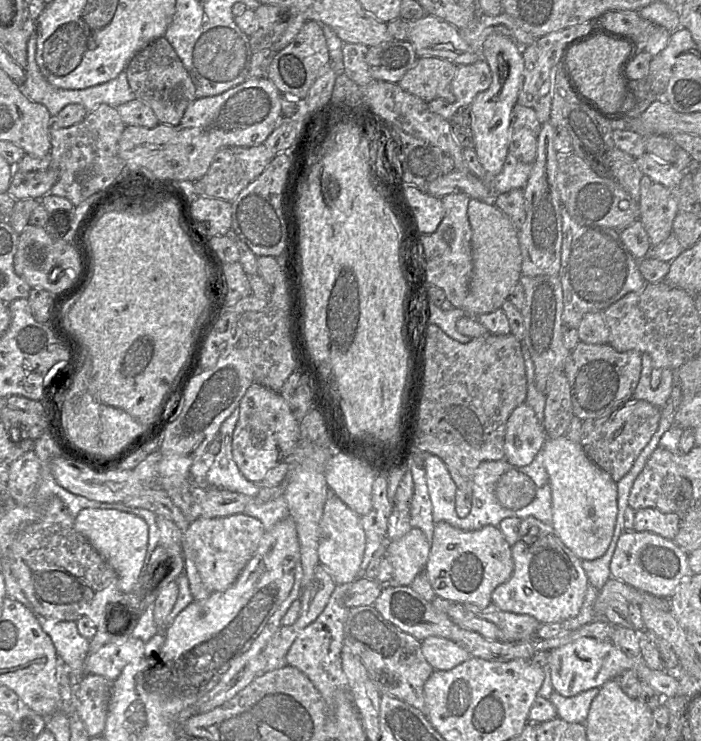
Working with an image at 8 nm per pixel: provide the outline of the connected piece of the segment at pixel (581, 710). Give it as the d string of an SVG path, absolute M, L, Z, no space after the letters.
M592 688L573 697L564 697L554 690L549 700L556 707L558 718L565 720L569 724L585 724L591 703L599 691L600 688Z

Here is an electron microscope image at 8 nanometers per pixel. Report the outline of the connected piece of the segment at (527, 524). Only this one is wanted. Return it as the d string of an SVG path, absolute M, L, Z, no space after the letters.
M533 516L525 517L511 552L513 573L492 592L493 604L503 611L530 615L541 624L565 621L579 614L589 586L588 577L581 559L564 545L552 525Z

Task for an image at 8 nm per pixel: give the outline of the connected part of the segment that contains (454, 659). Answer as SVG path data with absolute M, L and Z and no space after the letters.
M429 636L421 641L422 653L434 670L448 671L472 658L471 654L451 639Z

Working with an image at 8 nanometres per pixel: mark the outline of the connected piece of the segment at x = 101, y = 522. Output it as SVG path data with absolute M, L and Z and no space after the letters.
M85 508L75 518L75 529L113 567L118 577L118 588L129 593L137 584L145 566L149 527L139 516L115 509Z

